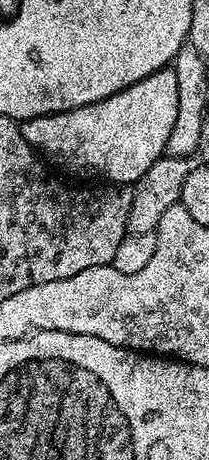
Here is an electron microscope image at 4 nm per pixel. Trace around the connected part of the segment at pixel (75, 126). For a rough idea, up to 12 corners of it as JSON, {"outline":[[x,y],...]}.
{"outline":[[174,68],[21,135],[52,166],[131,185],[167,153]]}

